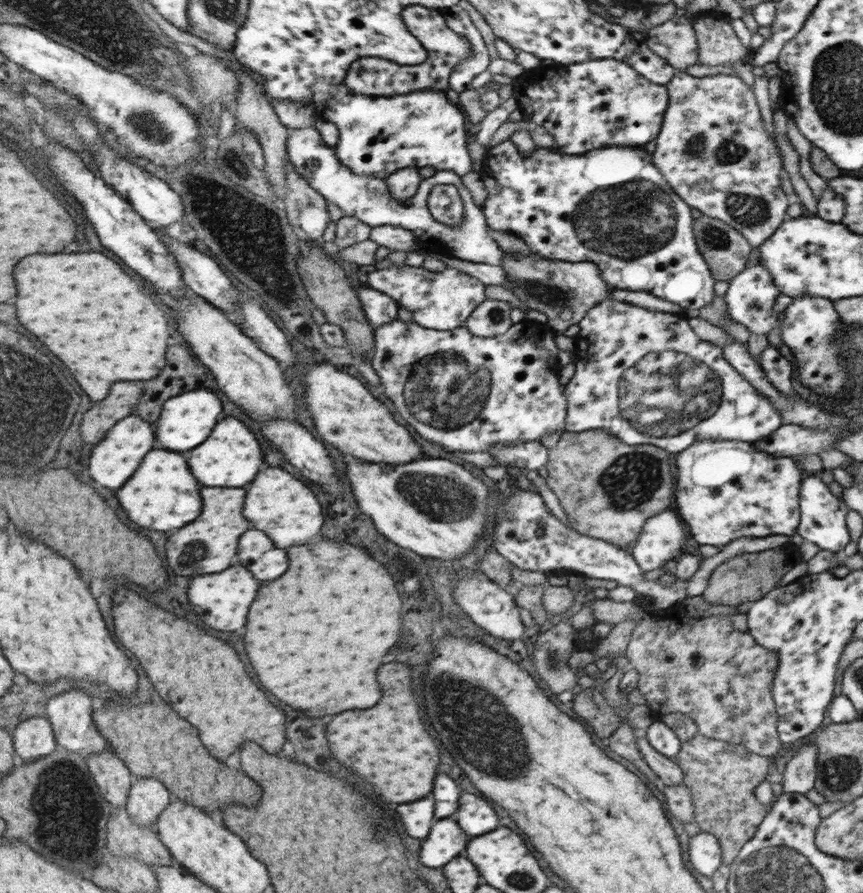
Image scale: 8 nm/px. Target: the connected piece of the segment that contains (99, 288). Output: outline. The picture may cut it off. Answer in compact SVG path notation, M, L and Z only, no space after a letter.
M86 252L86 254L38 254L22 260L18 264L18 288L20 288L20 300L18 300L18 310L20 310L20 320L24 322L26 328L30 328L34 334L38 334L46 346L56 352L70 368L74 370L74 376L78 376L78 382L86 388L92 400L106 400L112 392L112 386L122 380L152 380L160 376L160 372L168 366L168 350L170 350L170 340L174 338L174 318L168 314L166 304L158 304L146 290L142 290L140 282L134 280L132 274L124 270L122 264L118 264L114 258L102 254L102 252Z

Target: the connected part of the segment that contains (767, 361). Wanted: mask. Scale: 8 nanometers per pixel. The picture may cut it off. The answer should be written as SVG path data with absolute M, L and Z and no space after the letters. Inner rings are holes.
M769 343L761 353L760 364L773 388L776 388L782 396L788 396L792 400L797 394L792 388L792 370L794 367L786 357L782 356L779 349Z

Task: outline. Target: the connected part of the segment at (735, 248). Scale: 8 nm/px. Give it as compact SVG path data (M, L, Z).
M702 214L692 224L698 251L716 280L734 278L744 270L753 247L748 240L728 223Z

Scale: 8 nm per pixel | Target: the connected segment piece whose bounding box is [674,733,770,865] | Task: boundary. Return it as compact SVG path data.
M697 734L681 743L681 752L674 758L684 773L683 784L690 789L694 803L694 820L700 830L712 833L720 843L722 862L736 863L745 843L756 834L766 808L756 802L754 788L768 776L770 760L742 745Z

